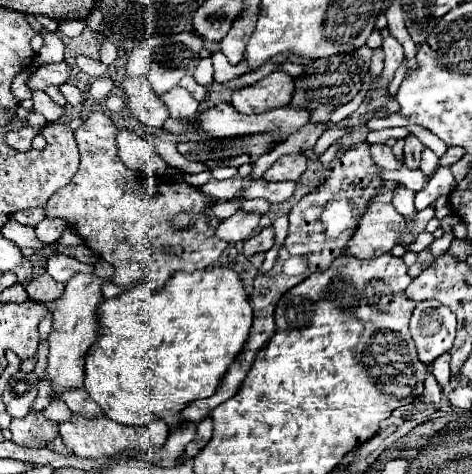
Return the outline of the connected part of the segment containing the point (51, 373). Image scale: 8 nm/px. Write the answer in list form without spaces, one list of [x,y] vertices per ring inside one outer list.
[[[76,273],[68,283],[66,291],[60,299],[48,303],[46,307],[54,313],[54,325],[52,333],[48,337],[50,341],[50,355],[48,355],[48,367],[44,373],[44,379],[50,381],[52,397],[60,397],[60,393],[68,389],[80,389],[84,387],[84,359],[86,351],[98,337],[98,323],[96,323],[96,305],[102,301],[102,287],[104,279],[88,273]]]

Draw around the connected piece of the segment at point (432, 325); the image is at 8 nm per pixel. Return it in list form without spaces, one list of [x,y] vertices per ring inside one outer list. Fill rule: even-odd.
[[[422,301],[416,305],[410,319],[410,335],[420,361],[430,365],[442,353],[450,351],[456,337],[456,317],[438,301]]]

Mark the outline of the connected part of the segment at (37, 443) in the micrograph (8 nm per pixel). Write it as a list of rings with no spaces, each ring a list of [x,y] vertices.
[[[42,411],[28,413],[28,417],[12,419],[12,441],[22,447],[46,447],[58,435],[58,423],[44,419]]]

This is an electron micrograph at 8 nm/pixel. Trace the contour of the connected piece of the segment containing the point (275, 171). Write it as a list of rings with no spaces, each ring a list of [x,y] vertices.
[[[294,153],[294,155],[282,155],[266,173],[266,181],[298,181],[302,173],[306,171],[306,155]]]

